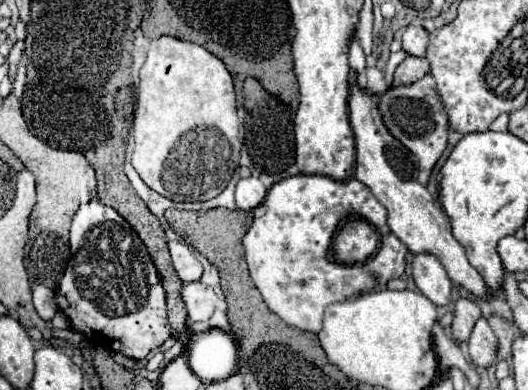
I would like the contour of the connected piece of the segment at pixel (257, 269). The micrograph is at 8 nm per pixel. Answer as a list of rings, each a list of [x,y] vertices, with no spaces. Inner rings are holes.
[[[293,175],[277,181],[265,197],[267,213],[253,221],[243,237],[251,279],[267,307],[285,323],[319,333],[327,305],[347,301],[371,289],[383,289],[389,279],[401,277],[407,267],[407,245],[387,225],[387,209],[359,179],[337,181],[327,175]],[[351,217],[363,217],[381,235],[377,253],[363,263],[345,265],[331,259],[331,243],[339,225]]]

